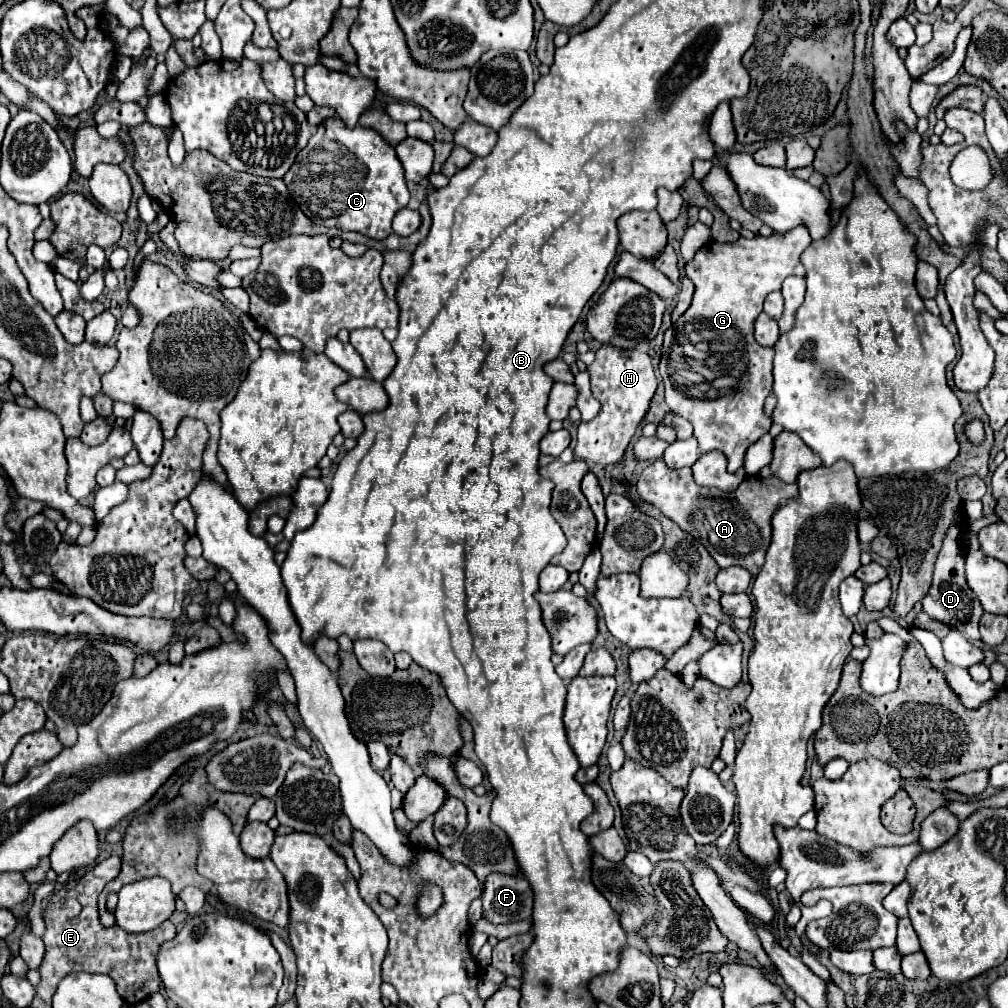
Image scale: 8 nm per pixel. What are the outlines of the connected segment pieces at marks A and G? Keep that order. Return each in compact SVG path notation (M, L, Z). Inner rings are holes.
M662 459L652 461L642 471L636 489L642 501L660 509L682 531L688 531L694 539L698 539L722 569L740 565L754 575L764 565L764 555L772 535L770 517L784 499L796 495L794 483L788 485L772 475L766 479L746 477L744 483L740 483L740 487L732 493L700 487L692 479L690 467L672 471Z
M798 225L786 233L772 233L770 237L740 237L736 243L706 243L694 255L694 261L686 265L686 277L694 283L694 299L686 313L670 325L664 333L662 359L658 371L664 381L664 397L672 411L688 419L694 427L694 437L698 441L700 453L722 451L728 457L728 471L736 471L742 467L742 459L750 443L760 439L772 425L772 421L764 415L764 399L770 395L773 383L774 349L762 347L754 339L754 319L762 313L762 303L768 293L780 289L782 281L788 275L804 277L804 265L800 263L802 251L812 243L808 227ZM678 357L688 357L700 363L704 369L678 369Z

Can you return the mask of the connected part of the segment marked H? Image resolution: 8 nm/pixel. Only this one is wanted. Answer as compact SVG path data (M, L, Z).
M602 345L596 351L596 359L588 365L592 395L600 401L600 413L588 421L578 425L578 443L574 449L576 459L594 461L602 465L610 465L620 461L626 445L630 443L636 427L644 419L650 399L656 391L658 382L648 354L639 354L636 349L621 349L611 345Z

